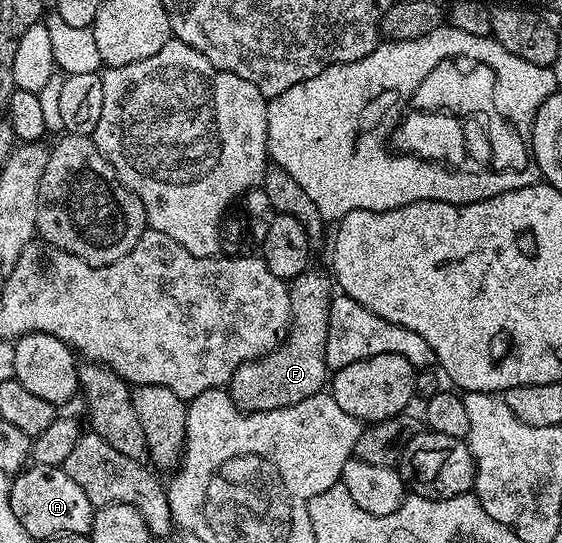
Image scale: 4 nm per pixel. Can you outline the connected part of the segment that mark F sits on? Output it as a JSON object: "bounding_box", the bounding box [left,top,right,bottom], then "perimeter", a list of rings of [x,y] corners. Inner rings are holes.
{"bounding_box":[227,267,335,413],"perimeter":[[[310,267],[288,282],[291,320],[285,340],[264,357],[256,357],[240,365],[229,380],[227,388],[230,399],[247,413],[291,407],[295,403],[303,403],[303,399],[311,399],[311,395],[326,388],[331,373],[325,365],[327,323],[329,304],[333,301],[335,289],[330,278],[316,273],[315,269]]]}

